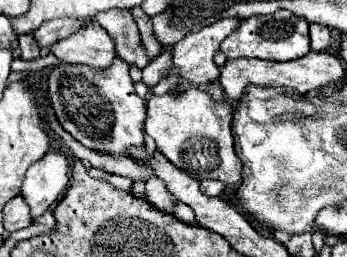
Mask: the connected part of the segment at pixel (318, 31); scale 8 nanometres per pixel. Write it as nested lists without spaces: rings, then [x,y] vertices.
[[[318,23],[310,25],[310,37],[312,37],[312,49],[324,51],[330,45],[330,29],[322,27]]]

